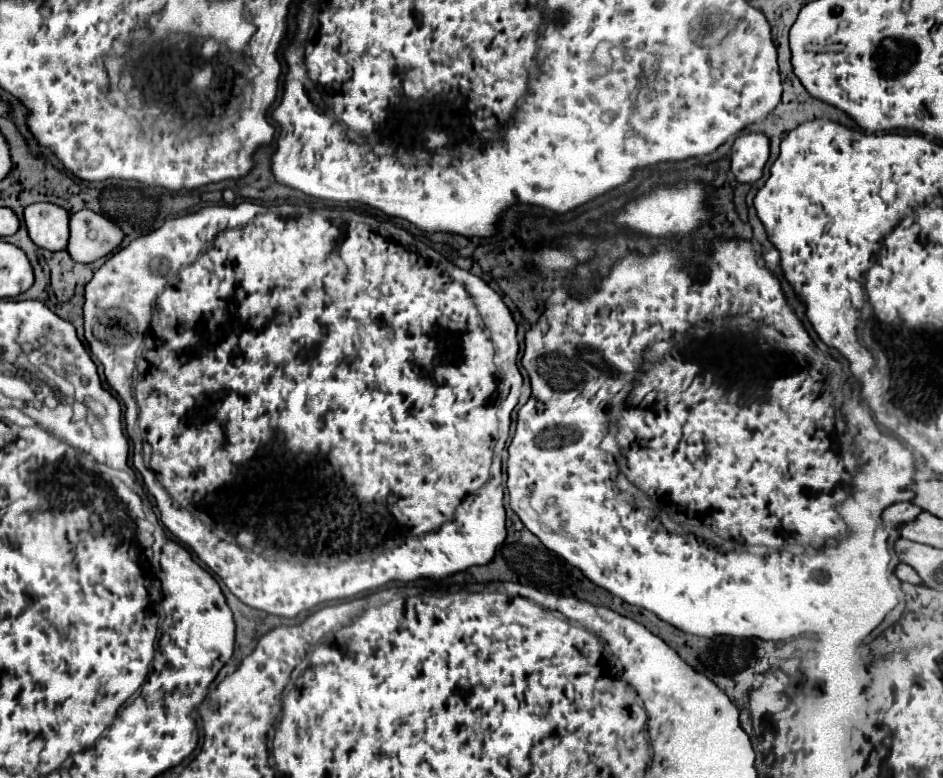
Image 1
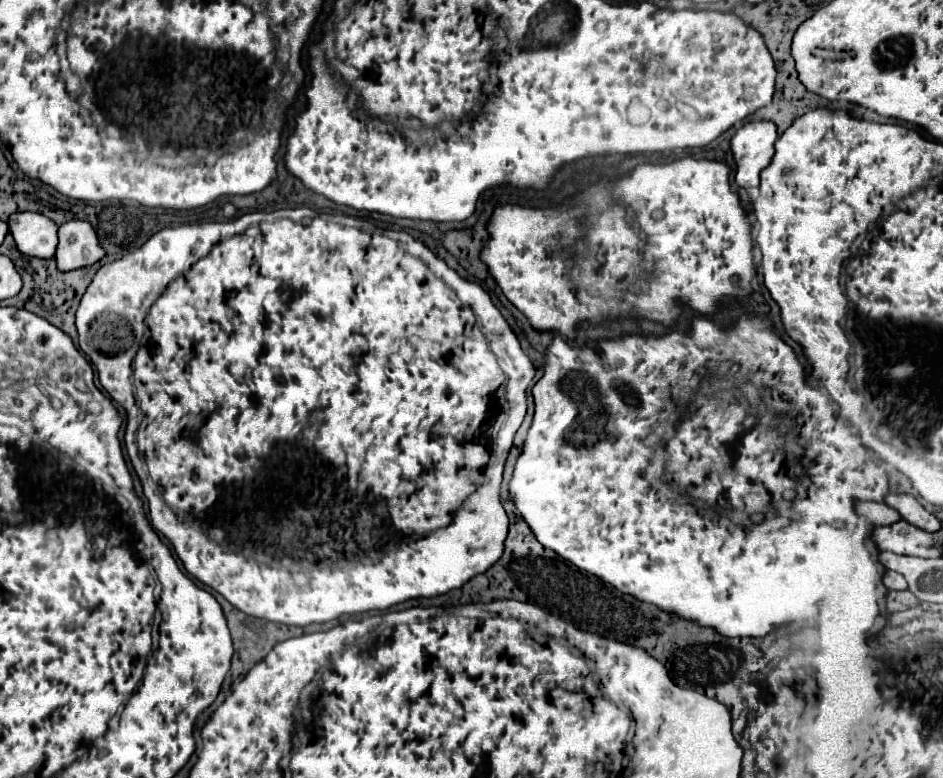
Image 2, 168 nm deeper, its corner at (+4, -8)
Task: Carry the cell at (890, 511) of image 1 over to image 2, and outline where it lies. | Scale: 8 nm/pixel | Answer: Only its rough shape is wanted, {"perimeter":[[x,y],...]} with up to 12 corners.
{"perimeter":[[858,502],[856,512],[874,526],[902,520],[880,502]]}

